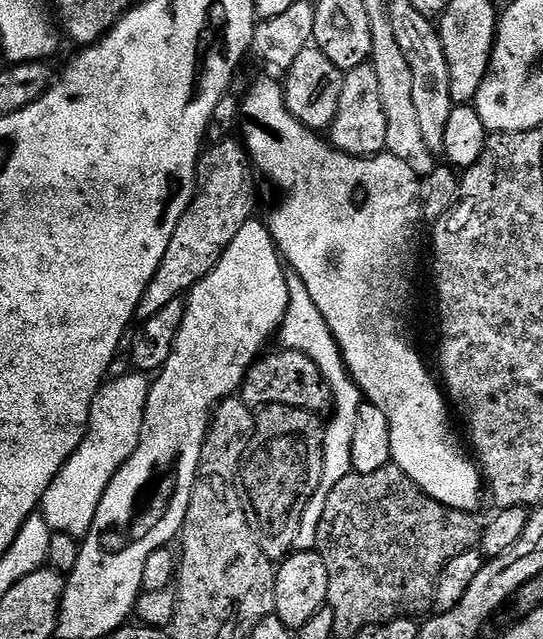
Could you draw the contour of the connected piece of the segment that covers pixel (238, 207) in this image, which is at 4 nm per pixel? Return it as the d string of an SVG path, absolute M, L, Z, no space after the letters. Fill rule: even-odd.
M243 141L220 142L217 146L210 146L200 156L196 195L192 198L188 210L182 216L182 220L174 232L174 240L170 240L170 248L166 248L166 256L158 268L154 280L150 280L150 284L142 296L140 306L136 310L137 319L152 318L156 313L162 312L171 301L183 299L192 287L198 285L220 263L220 257L226 252L226 248L234 240L234 236L238 236L238 228L242 228L242 224L253 221L255 214L252 213L256 210L256 182L252 179L254 166L250 161L245 143Z

